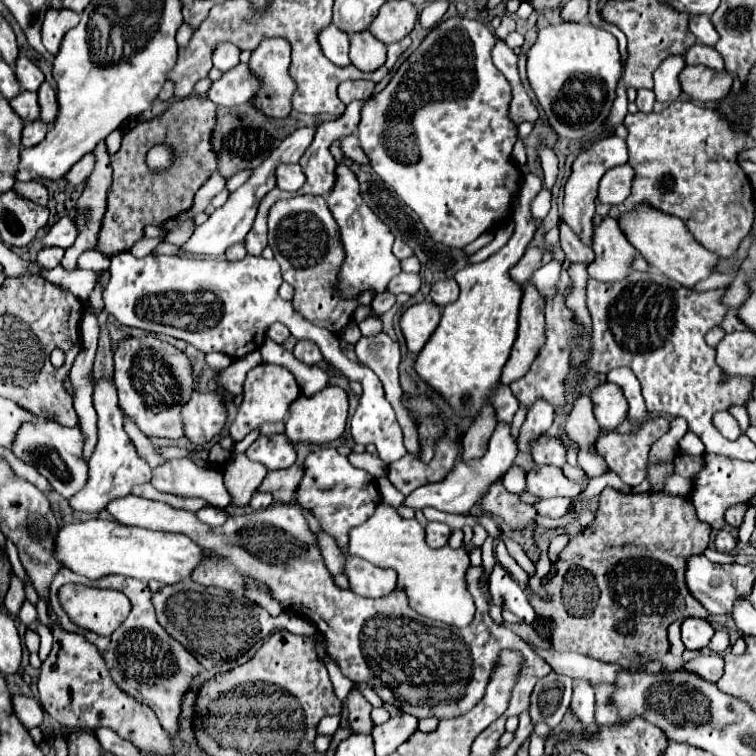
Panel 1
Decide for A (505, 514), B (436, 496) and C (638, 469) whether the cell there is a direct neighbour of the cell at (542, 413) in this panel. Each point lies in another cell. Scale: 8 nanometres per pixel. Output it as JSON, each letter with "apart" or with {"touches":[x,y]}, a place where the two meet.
{"A":"apart","B":{"touches":[517,444]},"C":"apart"}

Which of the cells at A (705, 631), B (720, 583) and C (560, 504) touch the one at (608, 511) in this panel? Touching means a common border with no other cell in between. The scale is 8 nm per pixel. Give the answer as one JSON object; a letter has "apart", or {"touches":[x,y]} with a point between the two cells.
{"A":{"touches":[696,617]},"B":{"touches":[688,588]},"C":"apart"}

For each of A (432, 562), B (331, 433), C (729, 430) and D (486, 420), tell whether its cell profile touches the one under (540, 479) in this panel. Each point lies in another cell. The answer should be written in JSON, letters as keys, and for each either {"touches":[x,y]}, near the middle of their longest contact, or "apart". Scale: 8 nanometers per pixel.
{"A":"apart","B":"apart","C":"apart","D":"apart"}

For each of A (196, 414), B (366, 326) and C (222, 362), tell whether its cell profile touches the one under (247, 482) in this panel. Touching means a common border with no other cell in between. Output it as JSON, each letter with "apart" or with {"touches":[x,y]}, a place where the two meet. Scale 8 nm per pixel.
{"A":"apart","B":"apart","C":"apart"}

